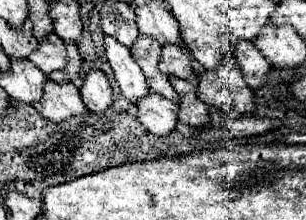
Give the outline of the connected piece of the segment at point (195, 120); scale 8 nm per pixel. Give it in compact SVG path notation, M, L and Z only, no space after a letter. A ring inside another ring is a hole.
M175 75L169 77L173 89L179 93L179 121L189 125L189 127L203 127L209 123L209 107L199 101L197 93L195 93L195 85L185 81L185 79L179 79Z

